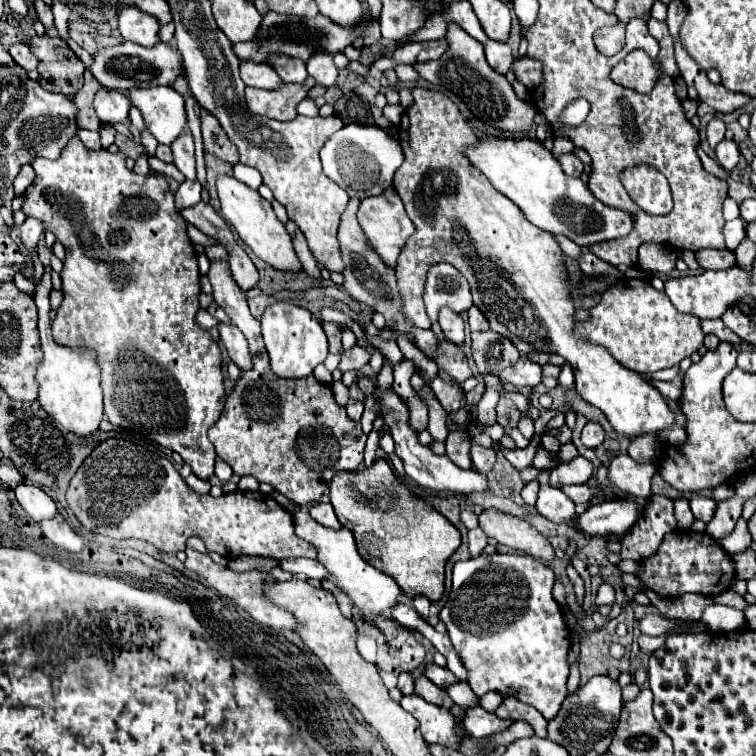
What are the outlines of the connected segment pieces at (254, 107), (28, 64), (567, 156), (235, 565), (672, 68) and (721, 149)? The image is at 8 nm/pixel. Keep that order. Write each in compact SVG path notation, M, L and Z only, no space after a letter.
M308 77L306 85L288 83L280 87L280 91L260 91L254 87L246 87L248 111L276 121L290 121L296 117L296 105L306 97L308 89L312 89L314 85L314 79Z
M14 45L14 47L10 47L10 55L26 71L34 71L38 67L38 59L30 53L28 45Z
M564 153L564 155L558 155L556 159L560 161L562 169L564 169L568 175L580 177L580 173L584 171L584 163L582 163L574 153Z
M238 557L228 561L228 567L234 571L270 571L274 565L278 565L278 561L264 557Z
M654 17L648 19L650 35L660 43L660 53L656 59L646 55L644 51L632 51L612 69L612 79L624 87L632 87L634 91L648 93L652 85L658 81L658 75L668 75L676 79L680 75L676 59L674 59L674 37L668 31L666 21L658 21Z
M722 139L718 143L718 147L716 147L716 159L726 171L732 171L740 163L740 149L738 149L738 145L734 141L730 141L730 139Z

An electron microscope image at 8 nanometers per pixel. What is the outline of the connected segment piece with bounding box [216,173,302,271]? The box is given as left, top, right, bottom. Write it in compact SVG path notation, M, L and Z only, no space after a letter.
M218 173L216 191L220 197L220 205L222 205L222 217L262 261L266 261L268 265L272 265L276 269L288 269L288 271L302 269L302 265L292 249L290 235L286 233L284 225L276 219L272 205L256 189L250 189L248 185L240 183L236 177Z

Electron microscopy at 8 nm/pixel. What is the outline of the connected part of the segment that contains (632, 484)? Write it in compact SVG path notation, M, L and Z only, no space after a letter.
M618 455L608 465L608 481L626 495L648 499L652 495L650 479L654 471L656 467L644 467L630 459L630 455Z

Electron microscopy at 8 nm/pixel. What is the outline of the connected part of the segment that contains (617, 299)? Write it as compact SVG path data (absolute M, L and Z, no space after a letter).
M622 279L616 287L604 291L600 303L590 309L590 319L574 325L574 335L606 347L622 367L636 373L656 373L672 367L696 353L704 341L700 319L676 311L664 291L656 291L644 279Z

